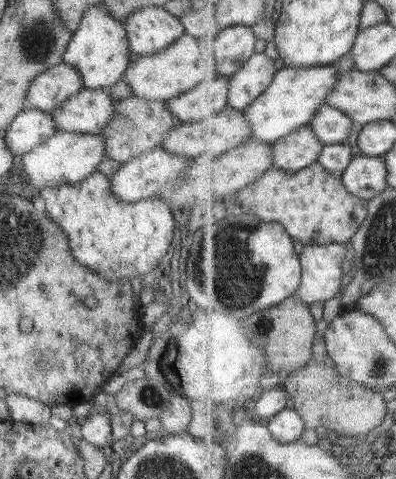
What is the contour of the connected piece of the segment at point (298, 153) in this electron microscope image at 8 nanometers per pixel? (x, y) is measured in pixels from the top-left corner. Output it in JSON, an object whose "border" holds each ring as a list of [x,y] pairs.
{"border":[[[310,124],[280,139],[274,144],[276,166],[300,171],[320,162],[326,143]]]}

